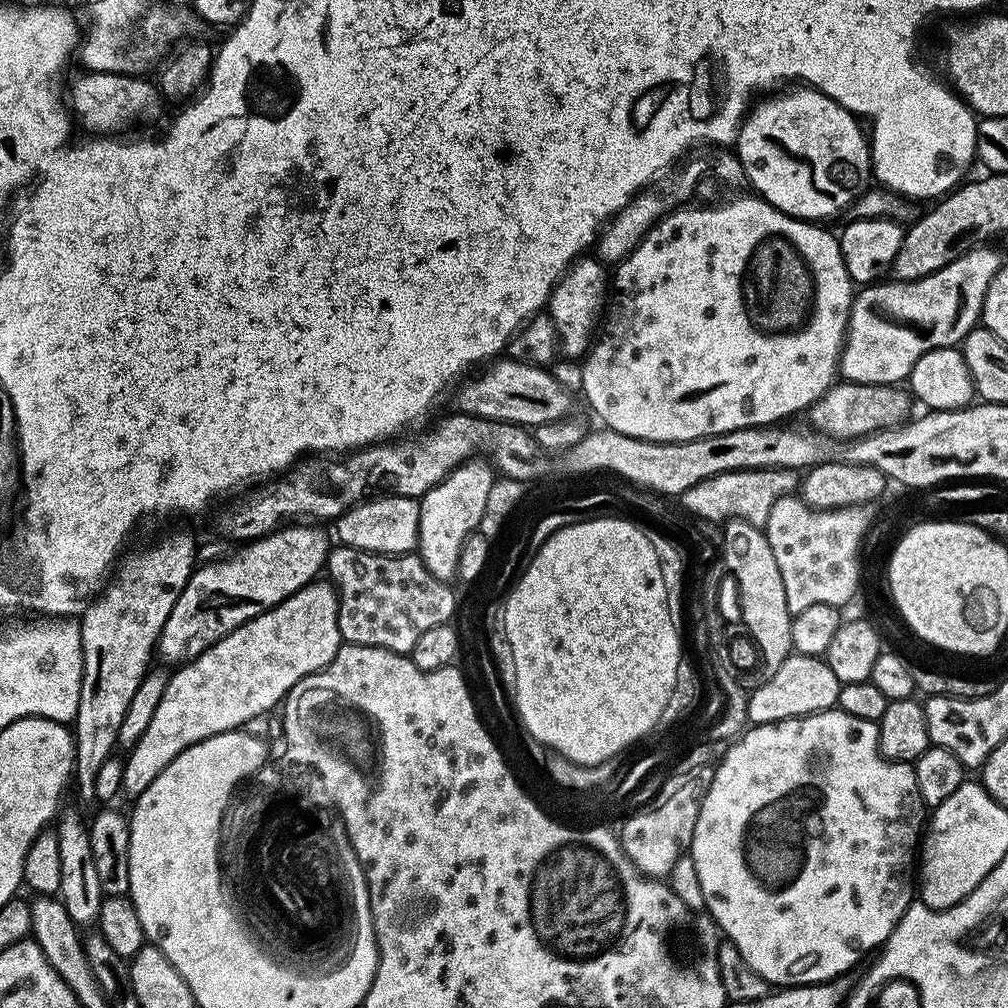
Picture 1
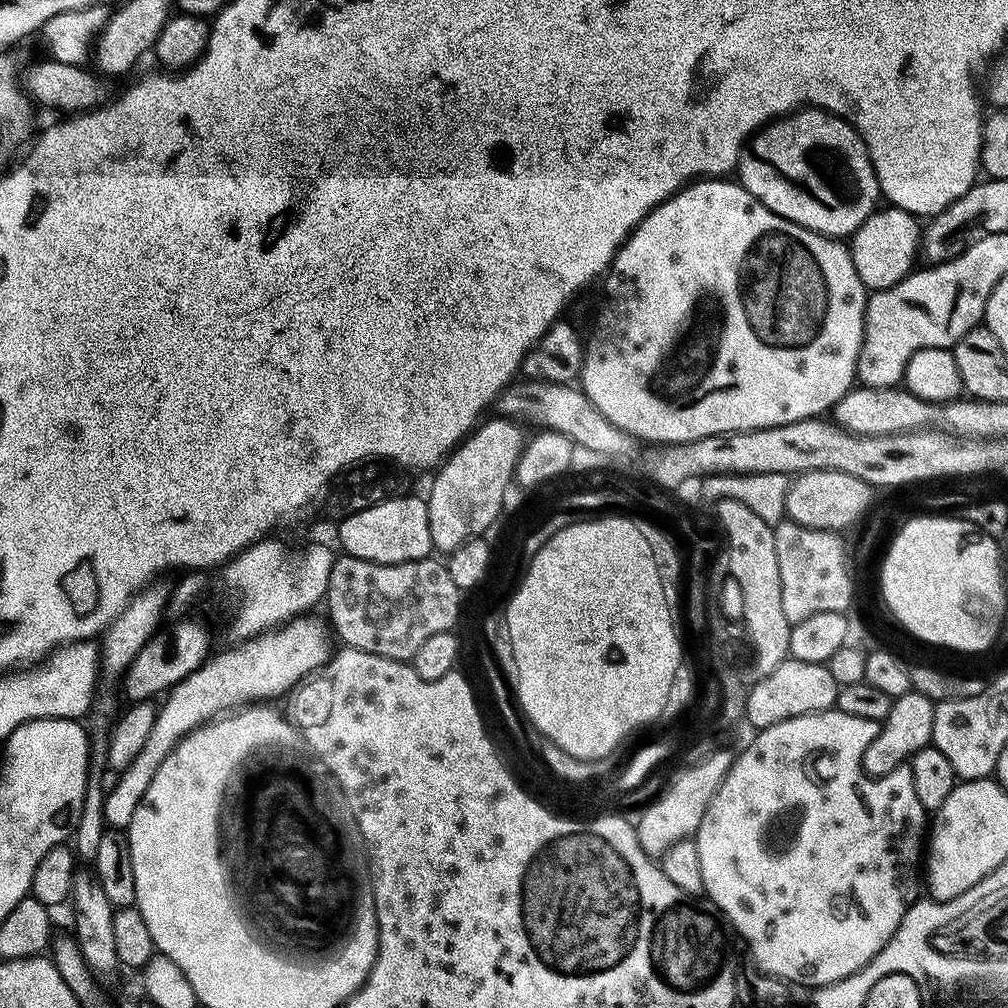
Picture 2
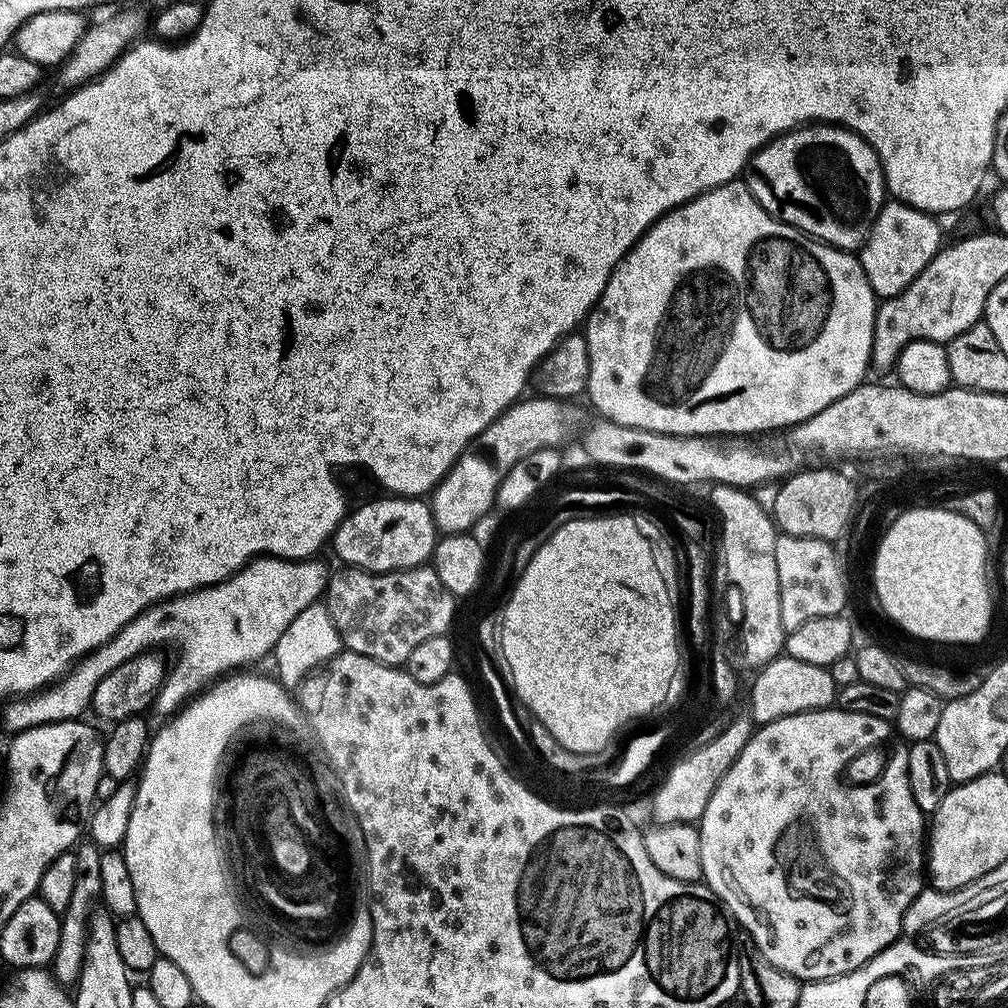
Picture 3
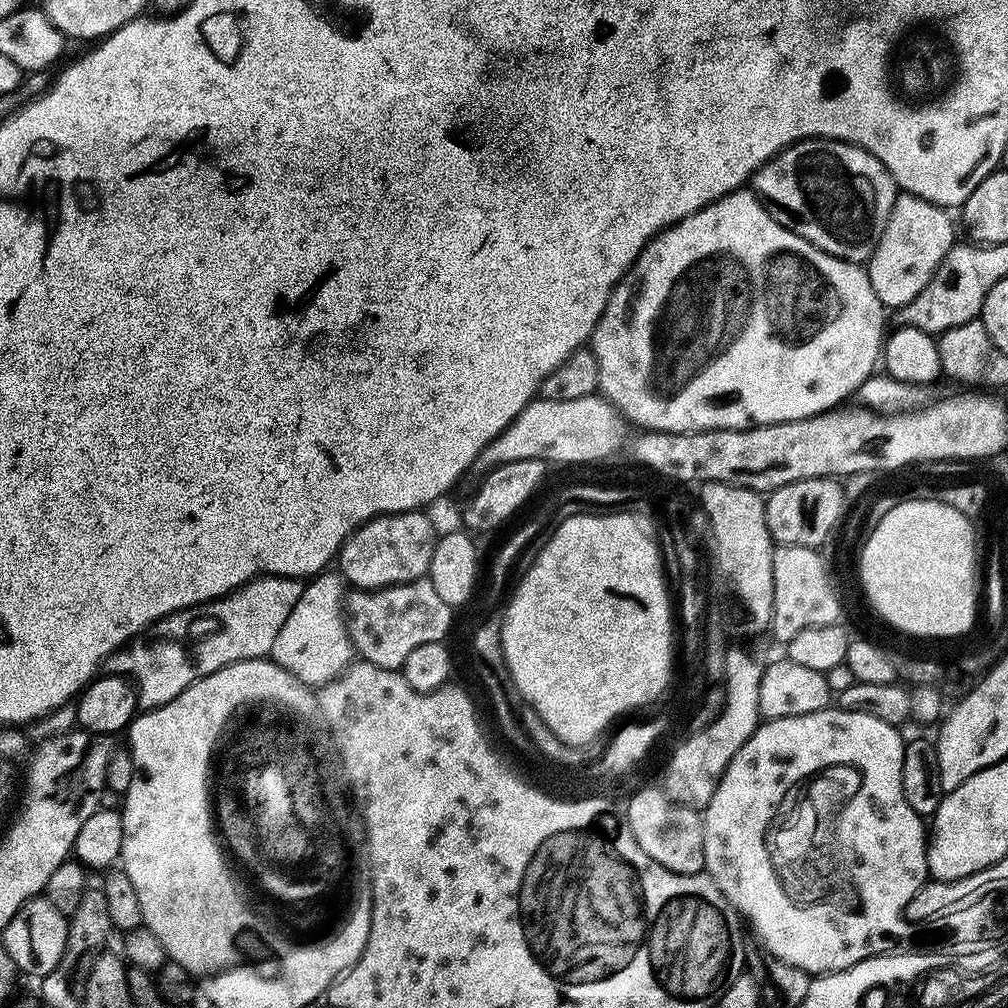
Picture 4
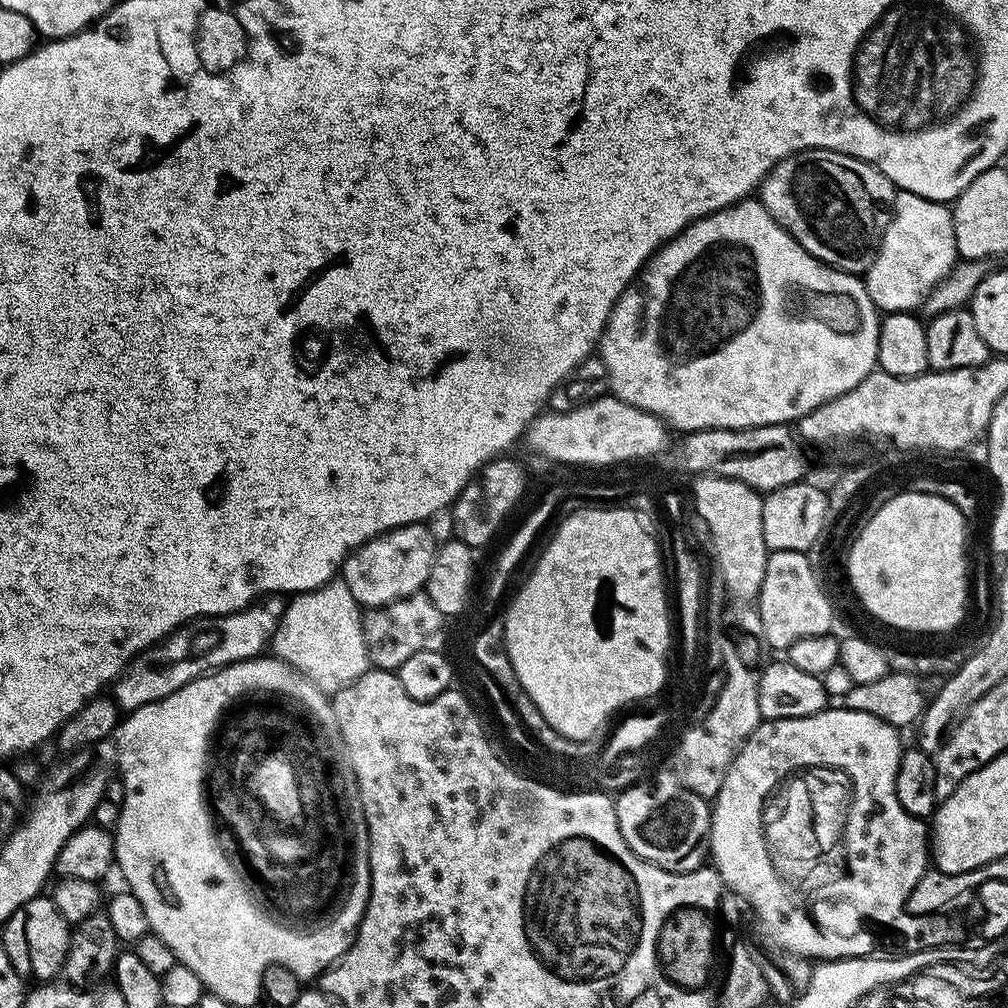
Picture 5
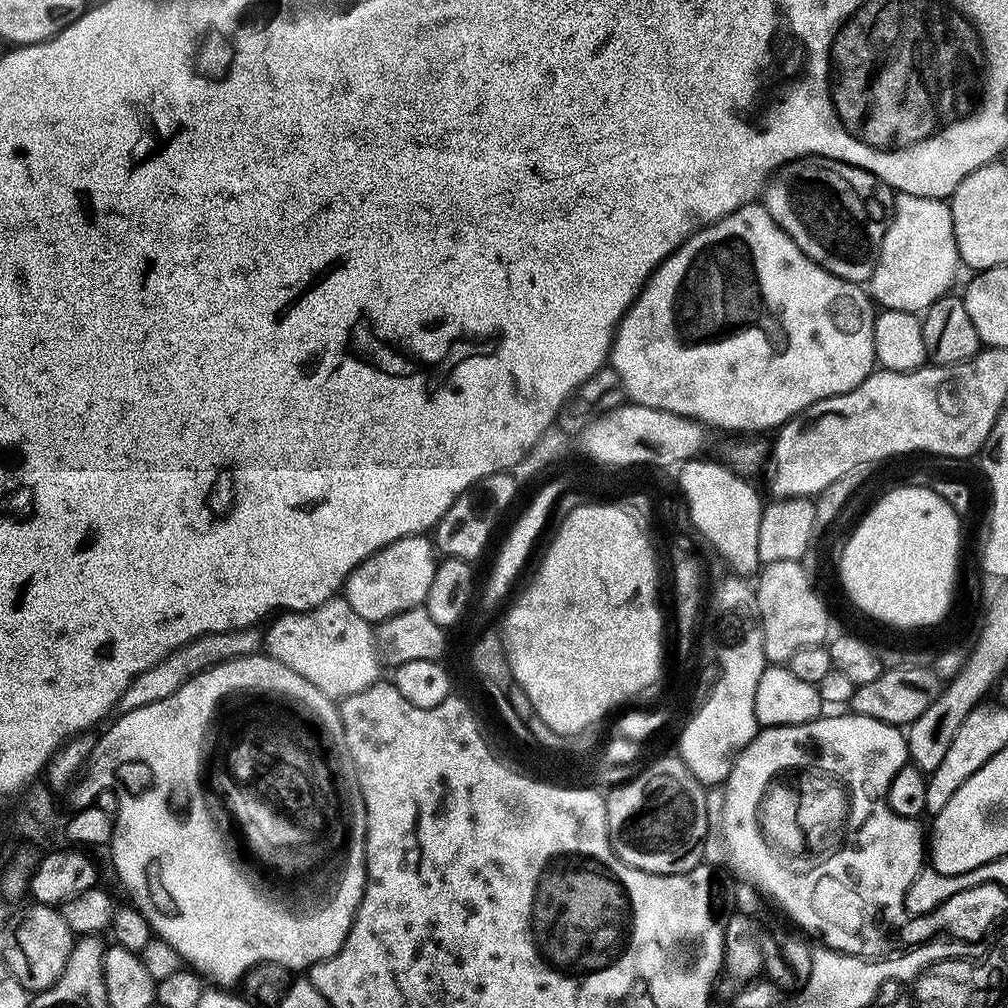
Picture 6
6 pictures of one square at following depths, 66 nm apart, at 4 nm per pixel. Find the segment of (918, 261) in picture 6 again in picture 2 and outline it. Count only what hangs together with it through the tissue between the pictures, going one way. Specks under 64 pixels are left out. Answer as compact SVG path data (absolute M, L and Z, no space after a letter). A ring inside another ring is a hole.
M884 206L868 216L866 222L862 222L862 226L858 226L858 230L852 233L850 251L854 270L858 270L858 278L862 278L865 289L889 288L902 282L902 278L913 271L912 255L917 255L918 244L915 239L908 237L908 220L909 213L901 208Z

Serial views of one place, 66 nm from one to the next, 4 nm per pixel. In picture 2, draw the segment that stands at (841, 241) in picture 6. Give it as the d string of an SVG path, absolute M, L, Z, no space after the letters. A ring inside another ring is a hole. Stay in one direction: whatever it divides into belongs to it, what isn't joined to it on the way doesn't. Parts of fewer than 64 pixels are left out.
M801 108L764 125L751 137L750 150L741 155L739 172L739 183L750 190L750 194L754 194L762 206L798 226L809 228L811 232L833 238L851 237L858 226L862 226L862 222L866 222L866 218L877 211L881 203L879 200L882 200L880 183L872 159L868 157L868 145L857 132L856 125L822 108Z

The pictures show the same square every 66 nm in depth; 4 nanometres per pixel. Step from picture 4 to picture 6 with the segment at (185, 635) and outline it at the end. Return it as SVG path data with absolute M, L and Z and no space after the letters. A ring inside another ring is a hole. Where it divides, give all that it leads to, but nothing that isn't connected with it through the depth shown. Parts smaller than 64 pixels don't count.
M243 628L240 632L219 632L209 636L199 636L191 640L184 648L171 652L162 662L158 662L149 672L144 672L126 690L120 700L119 707L123 711L138 710L142 706L150 706L150 702L162 702L162 698L170 698L186 683L190 677L199 672L213 668L227 660L237 660L239 656L251 656L259 653L262 648L262 636L256 628Z

